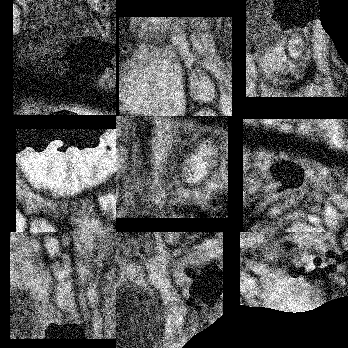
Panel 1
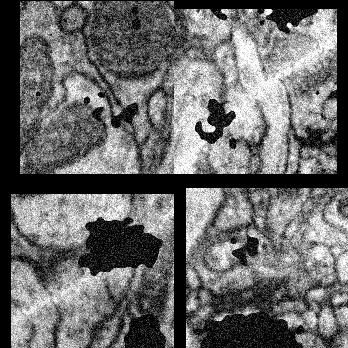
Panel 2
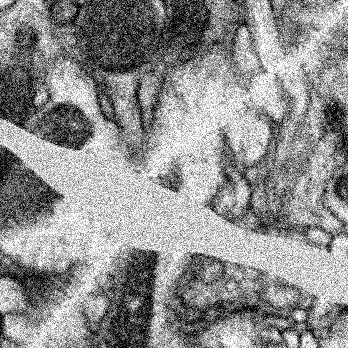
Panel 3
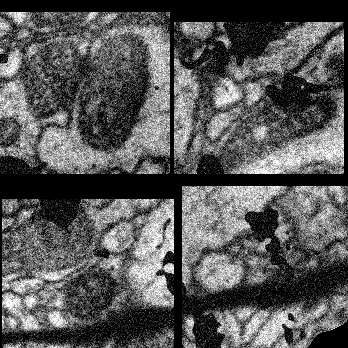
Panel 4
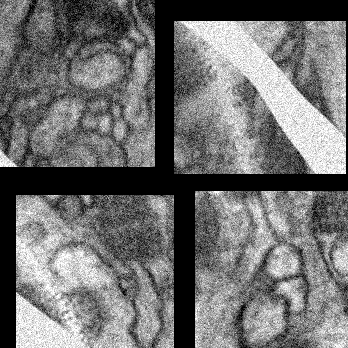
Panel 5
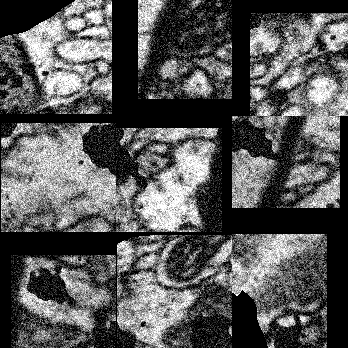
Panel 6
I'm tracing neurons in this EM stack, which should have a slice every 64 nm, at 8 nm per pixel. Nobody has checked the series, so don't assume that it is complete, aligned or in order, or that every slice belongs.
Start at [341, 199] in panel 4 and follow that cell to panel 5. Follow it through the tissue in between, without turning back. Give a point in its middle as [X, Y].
[39, 101]

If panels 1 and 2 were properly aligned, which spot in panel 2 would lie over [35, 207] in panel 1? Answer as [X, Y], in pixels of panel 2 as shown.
[17, 250]

